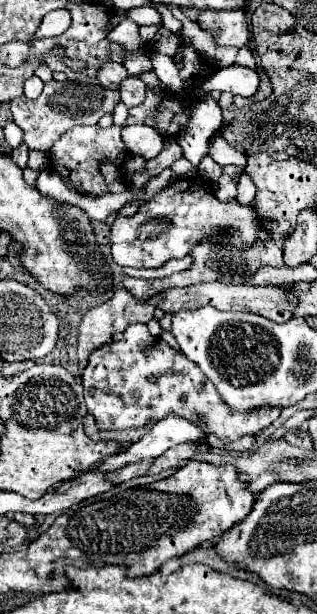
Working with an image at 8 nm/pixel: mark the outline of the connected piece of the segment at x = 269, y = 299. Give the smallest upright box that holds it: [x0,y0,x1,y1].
[147,283,295,323]

